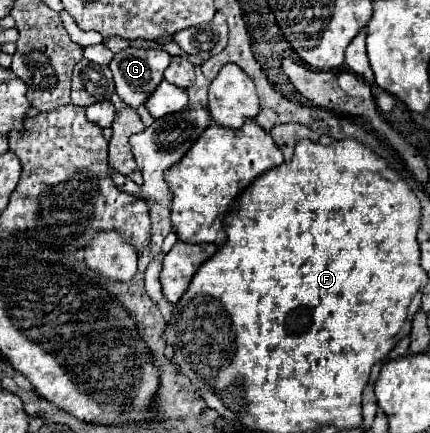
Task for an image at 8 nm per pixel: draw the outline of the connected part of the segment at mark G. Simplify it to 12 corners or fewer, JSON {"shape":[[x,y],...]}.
{"shape":[[128,47],[110,63],[118,97],[144,105],[164,79],[170,55]]}

